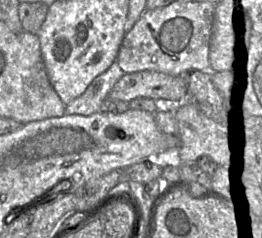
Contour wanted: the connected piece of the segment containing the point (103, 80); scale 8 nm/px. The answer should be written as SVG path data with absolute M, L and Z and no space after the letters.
M115 61L107 71L92 81L81 96L66 106L65 115L90 116L104 111L110 91L124 75L125 73Z

